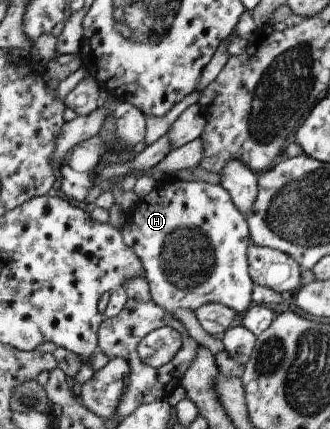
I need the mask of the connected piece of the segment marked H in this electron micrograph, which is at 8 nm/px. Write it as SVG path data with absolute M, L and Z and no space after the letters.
M172 175L153 184L151 191L124 215L124 223L119 227L123 243L133 251L143 267L153 303L166 312L180 309L195 311L204 303L219 303L234 312L243 313L252 304L250 295L254 286L247 263L250 237L247 222L231 203L229 194L220 183L183 181Z

